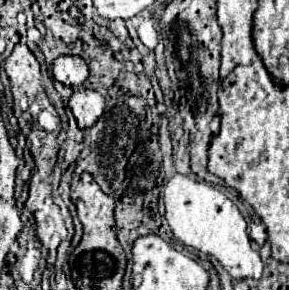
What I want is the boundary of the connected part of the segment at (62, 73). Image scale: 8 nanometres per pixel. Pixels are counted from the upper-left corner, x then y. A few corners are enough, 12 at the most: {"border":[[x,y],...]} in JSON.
{"border":[[78,55],[54,59],[52,73],[62,85],[78,87],[88,65]]}

